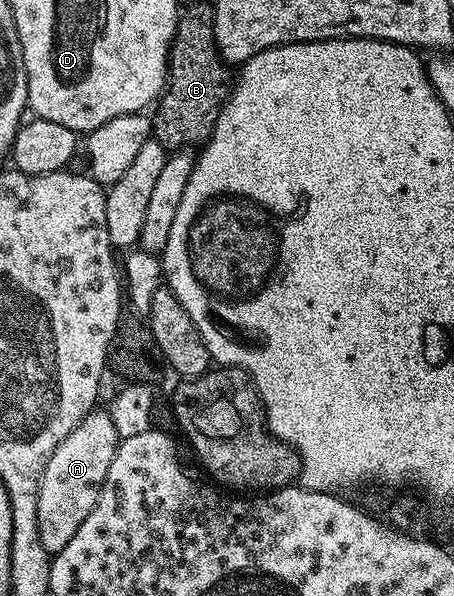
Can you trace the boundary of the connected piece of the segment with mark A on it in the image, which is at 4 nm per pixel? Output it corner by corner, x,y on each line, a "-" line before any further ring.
95,410
84,417
60,446
56,446
52,458
48,458
48,466
44,466
40,498
36,498
36,522
40,522
40,542
44,542
44,550
51,554
64,550
76,530
80,530
84,518
92,514
119,443
120,437
109,411

